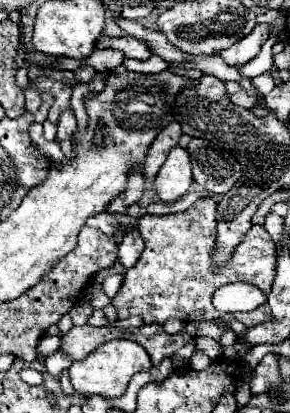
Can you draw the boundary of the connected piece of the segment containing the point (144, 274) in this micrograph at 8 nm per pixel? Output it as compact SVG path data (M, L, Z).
M200 199L196 205L182 213L144 215L138 223L138 231L146 247L138 263L124 273L122 287L112 299L118 319L138 315L146 323L160 325L172 317L184 323L236 319L246 327L272 319L270 307L266 303L248 313L220 313L214 309L212 295L222 285L218 285L218 277L210 267L210 253L216 241L216 203L212 199Z

